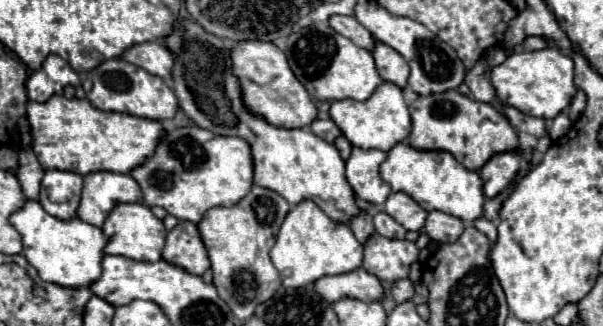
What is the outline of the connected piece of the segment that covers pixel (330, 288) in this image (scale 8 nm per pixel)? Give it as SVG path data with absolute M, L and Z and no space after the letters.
M364 268L338 276L324 276L314 282L314 290L328 302L338 302L342 298L380 302L384 298L382 282L374 274L366 272Z

